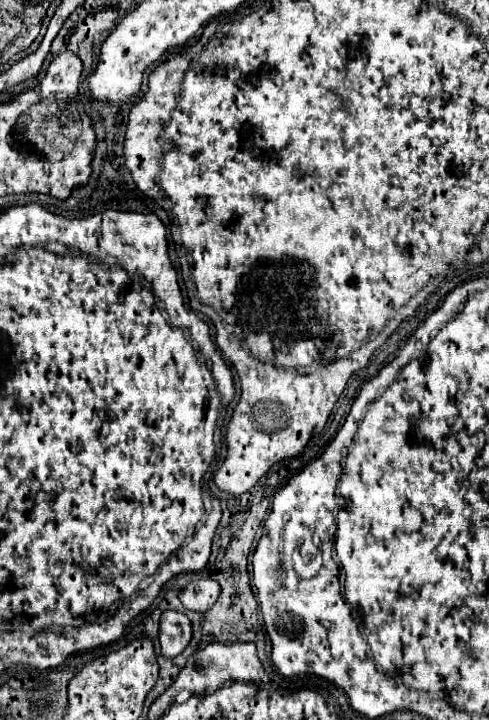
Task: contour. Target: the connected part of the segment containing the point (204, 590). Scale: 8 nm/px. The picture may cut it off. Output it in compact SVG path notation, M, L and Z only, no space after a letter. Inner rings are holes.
M195 579L191 581L183 591L181 591L181 603L189 611L199 611L205 613L209 611L221 595L221 587L213 579Z

